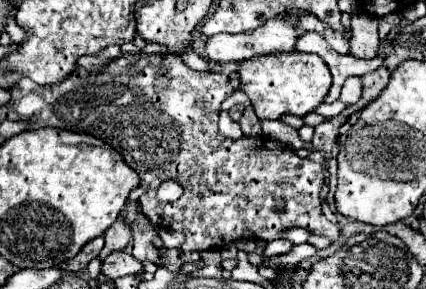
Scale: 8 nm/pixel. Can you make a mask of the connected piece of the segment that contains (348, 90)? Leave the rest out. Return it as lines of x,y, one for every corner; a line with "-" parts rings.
348,78
342,86
342,94
340,94
340,102
344,102
346,106
352,106
358,102
362,92
362,82
360,78

